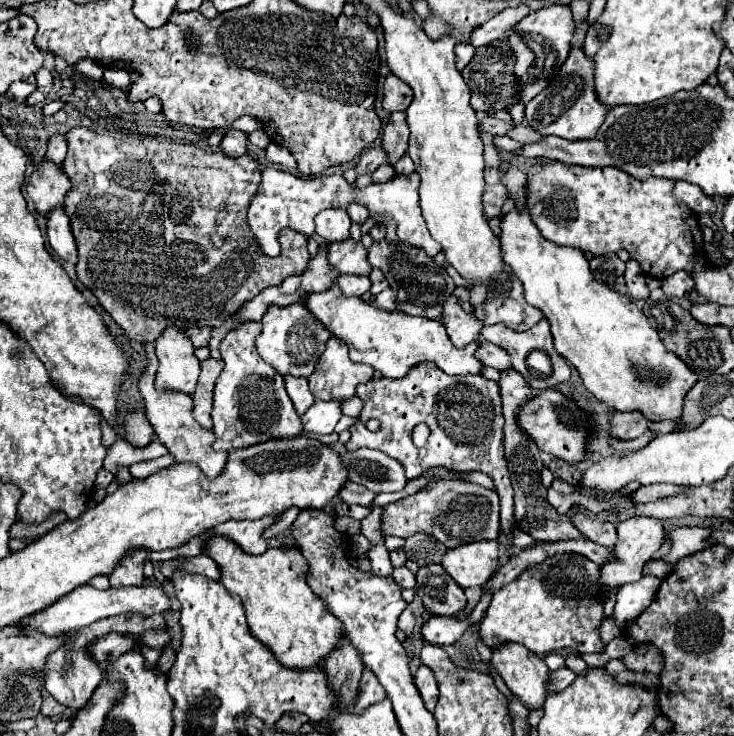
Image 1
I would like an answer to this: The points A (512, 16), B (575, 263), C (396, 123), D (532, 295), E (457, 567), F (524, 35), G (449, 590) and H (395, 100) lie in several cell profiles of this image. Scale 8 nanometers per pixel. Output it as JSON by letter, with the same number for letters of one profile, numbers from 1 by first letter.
{"A":1,"B":2,"C":3,"D":2,"E":4,"F":5,"G":6,"H":7}

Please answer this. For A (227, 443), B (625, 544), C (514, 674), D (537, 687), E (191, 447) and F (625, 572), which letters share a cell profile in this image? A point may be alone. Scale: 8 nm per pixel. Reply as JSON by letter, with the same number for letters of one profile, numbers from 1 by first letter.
{"A":1,"B":2,"C":3,"D":3,"E":4,"F":2}

